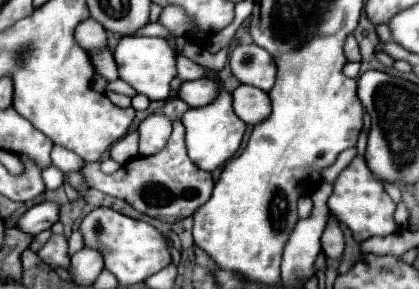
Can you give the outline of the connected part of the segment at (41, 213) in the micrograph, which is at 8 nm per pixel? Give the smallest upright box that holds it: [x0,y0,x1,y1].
[17,200,59,236]

